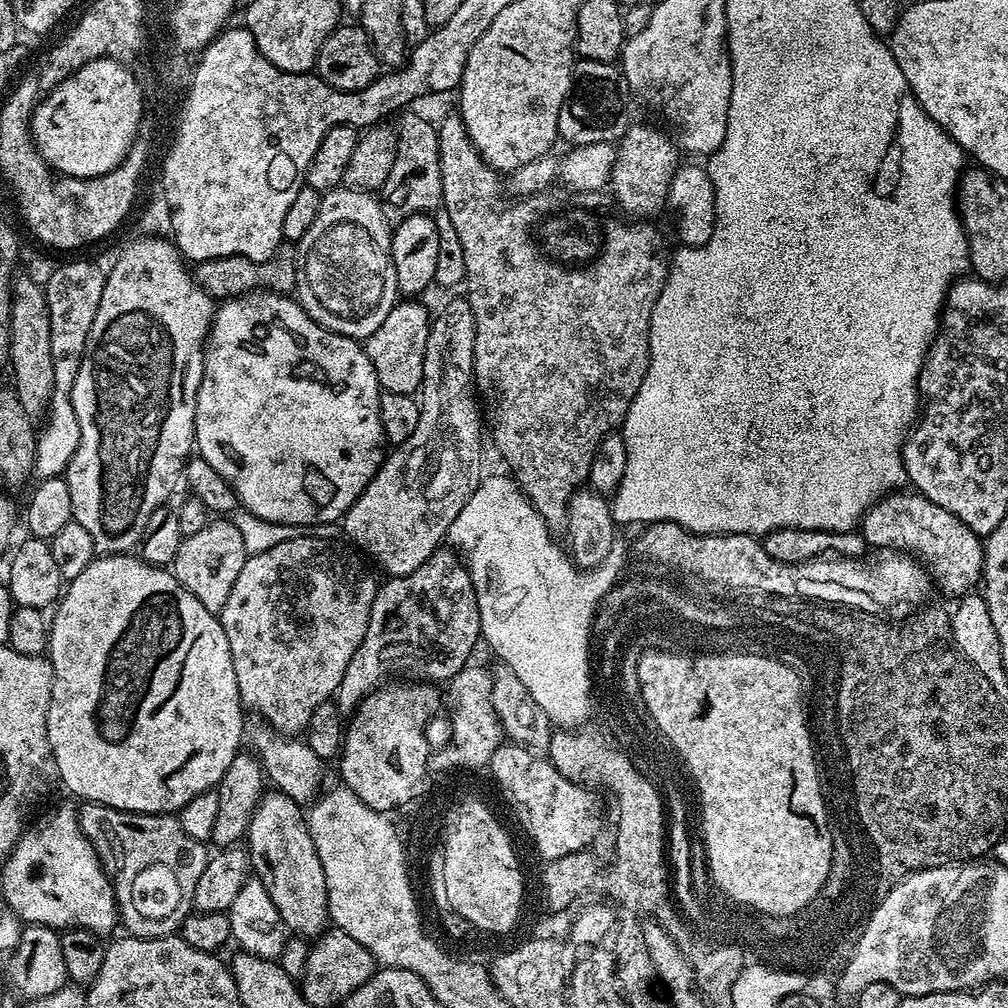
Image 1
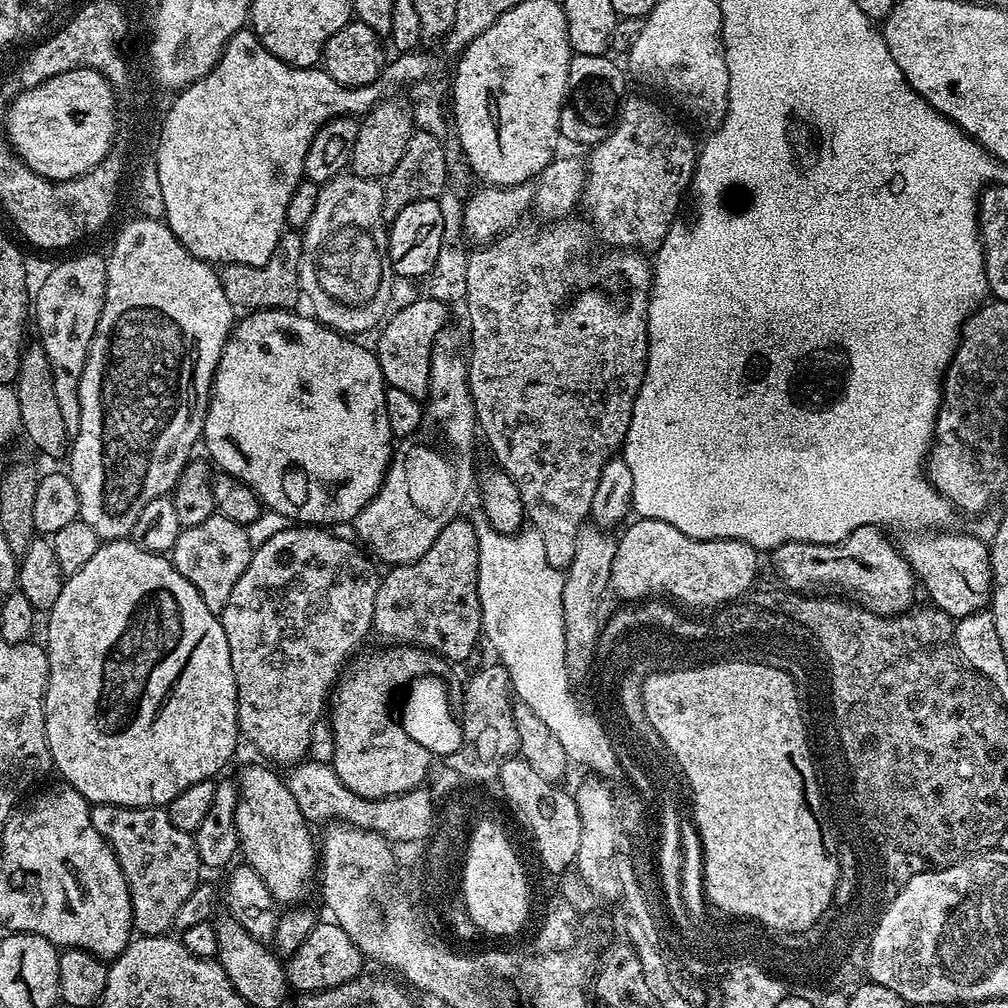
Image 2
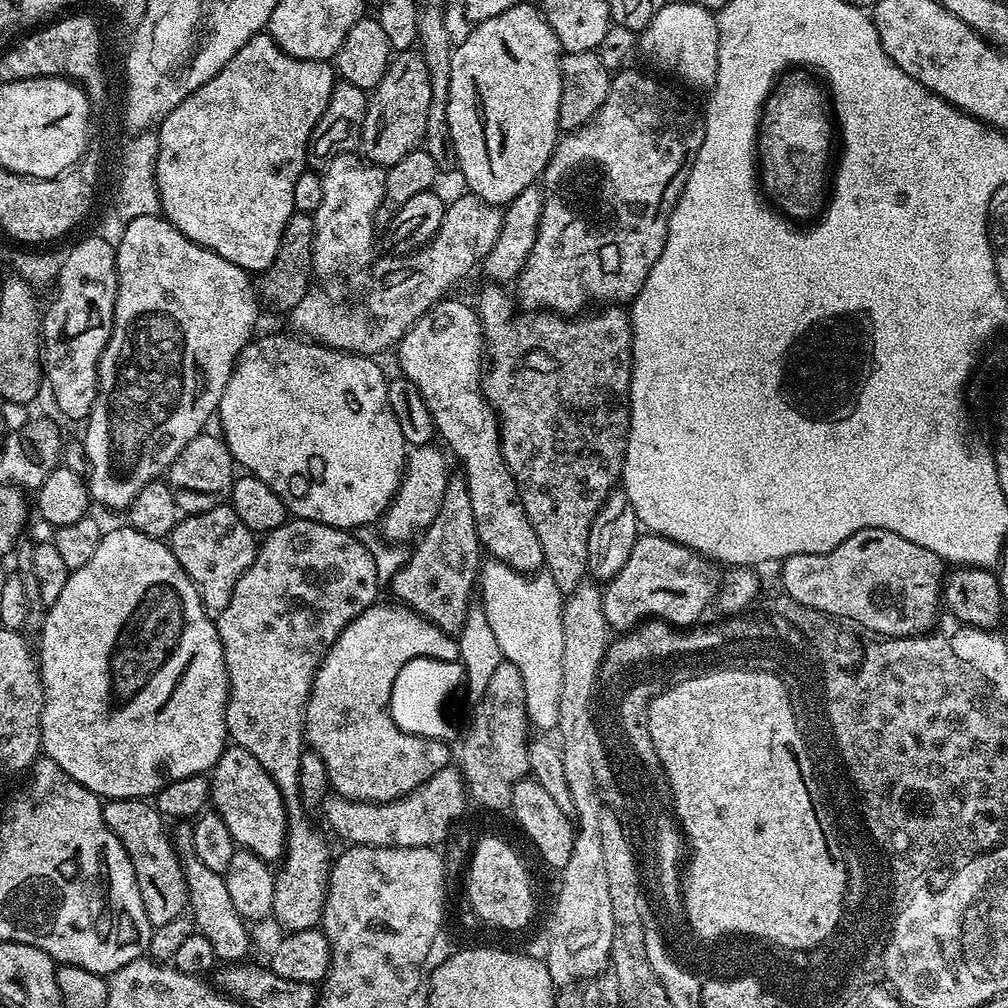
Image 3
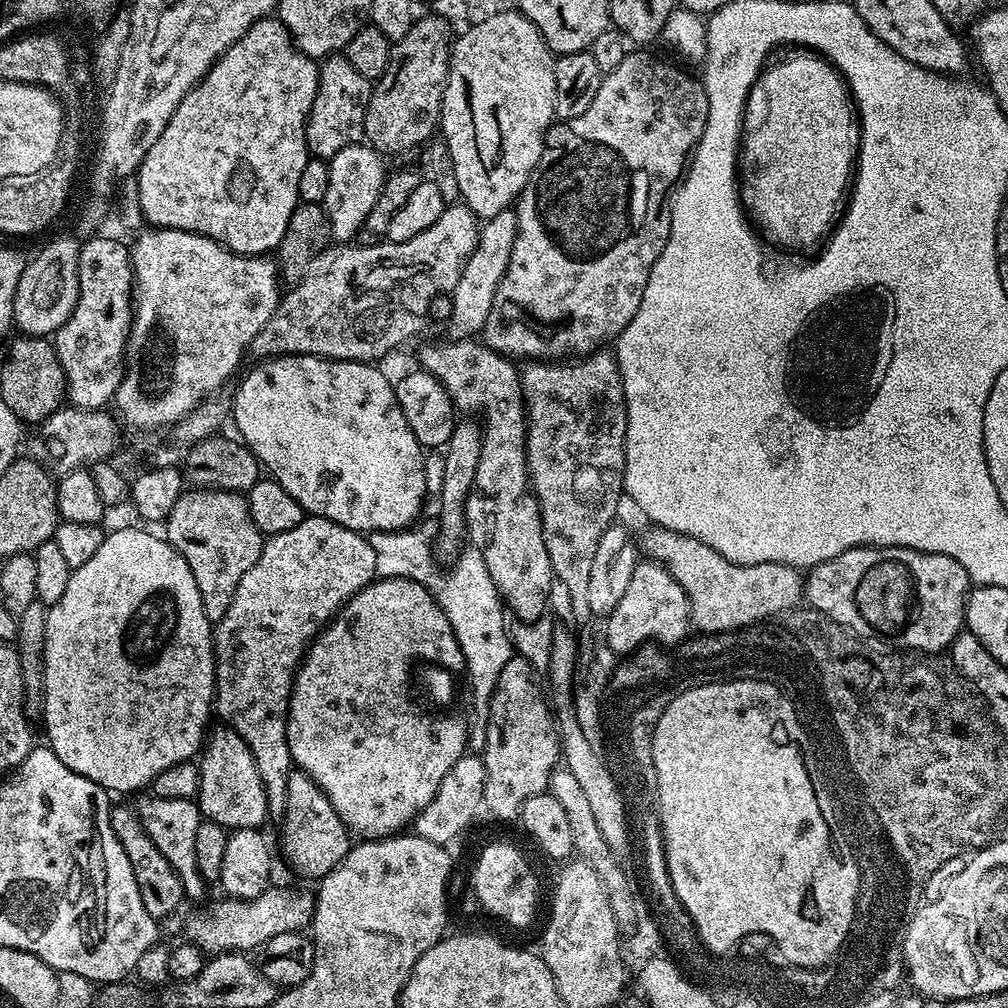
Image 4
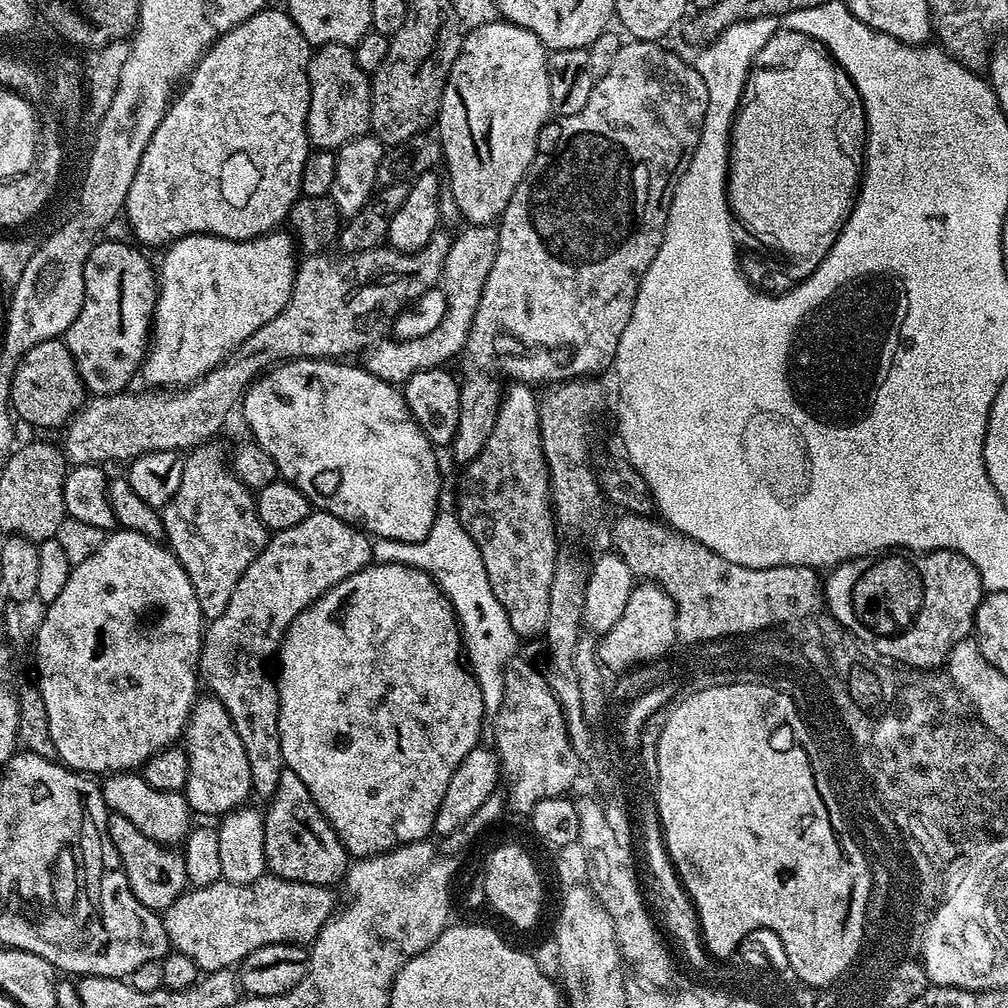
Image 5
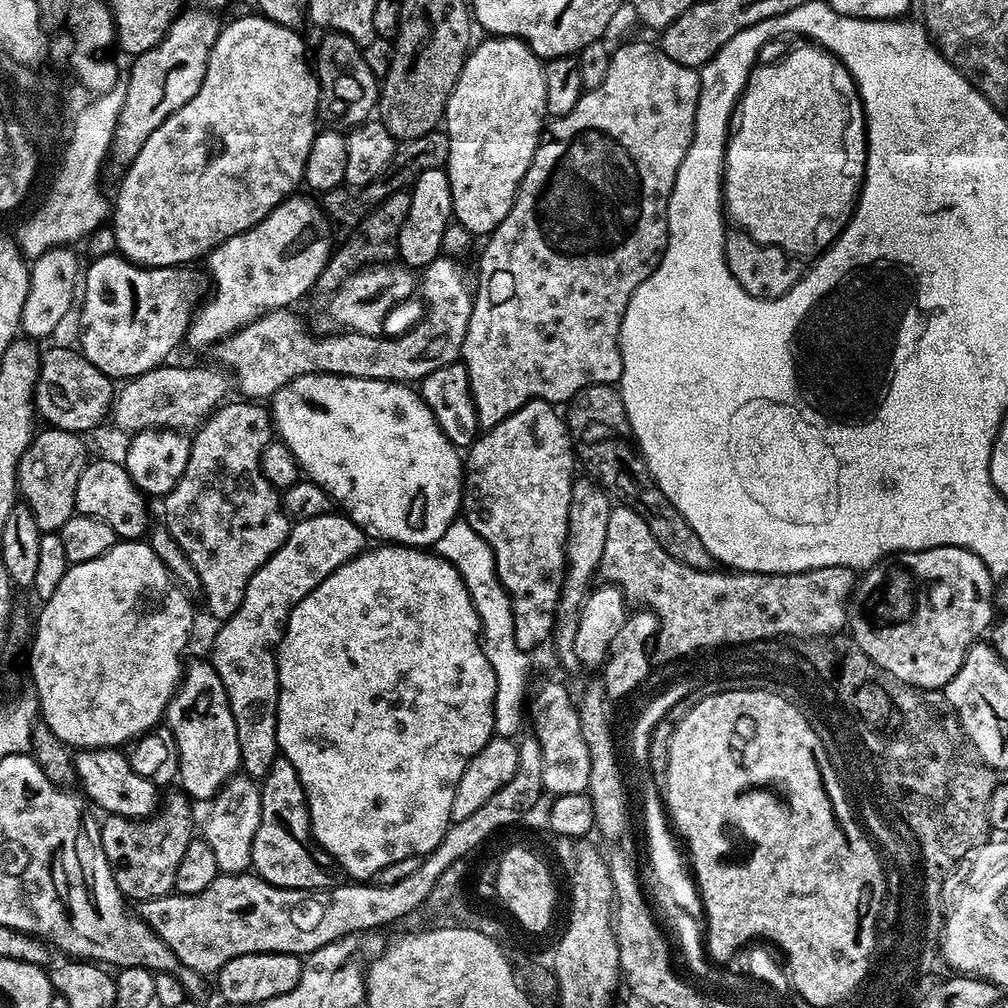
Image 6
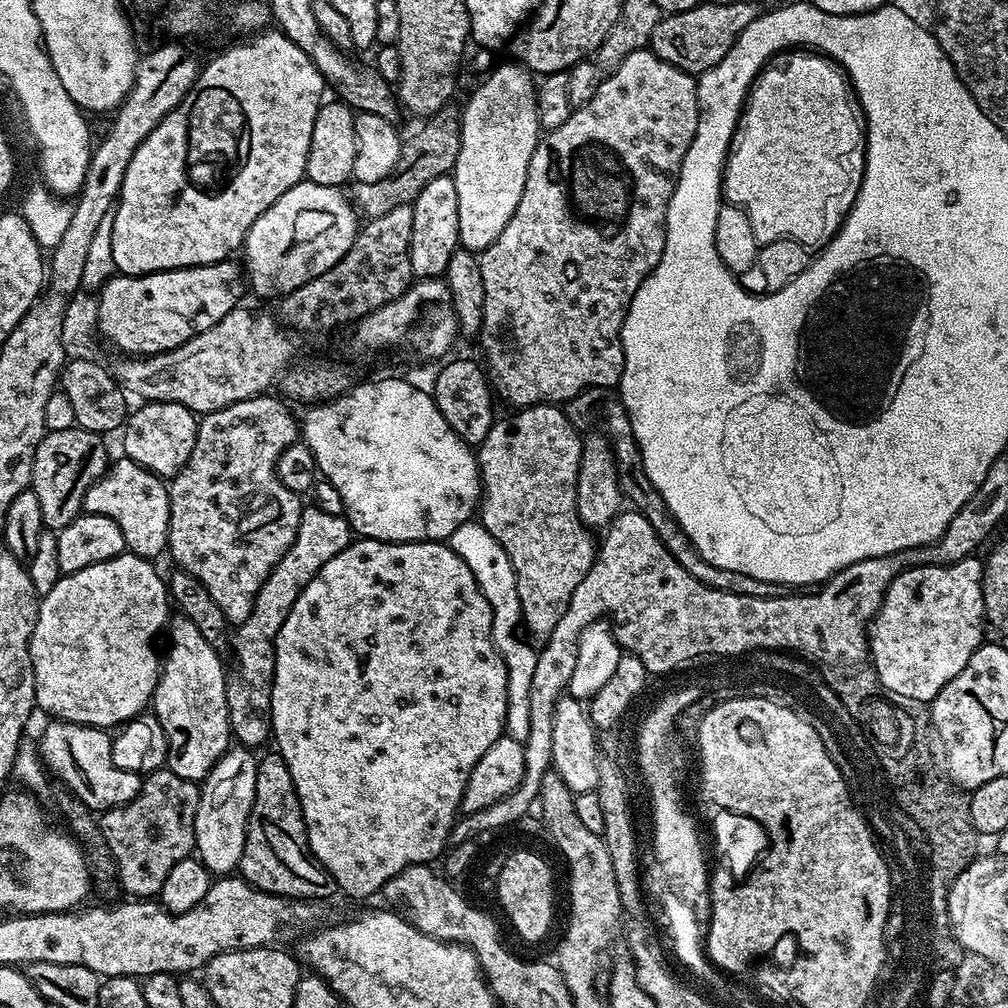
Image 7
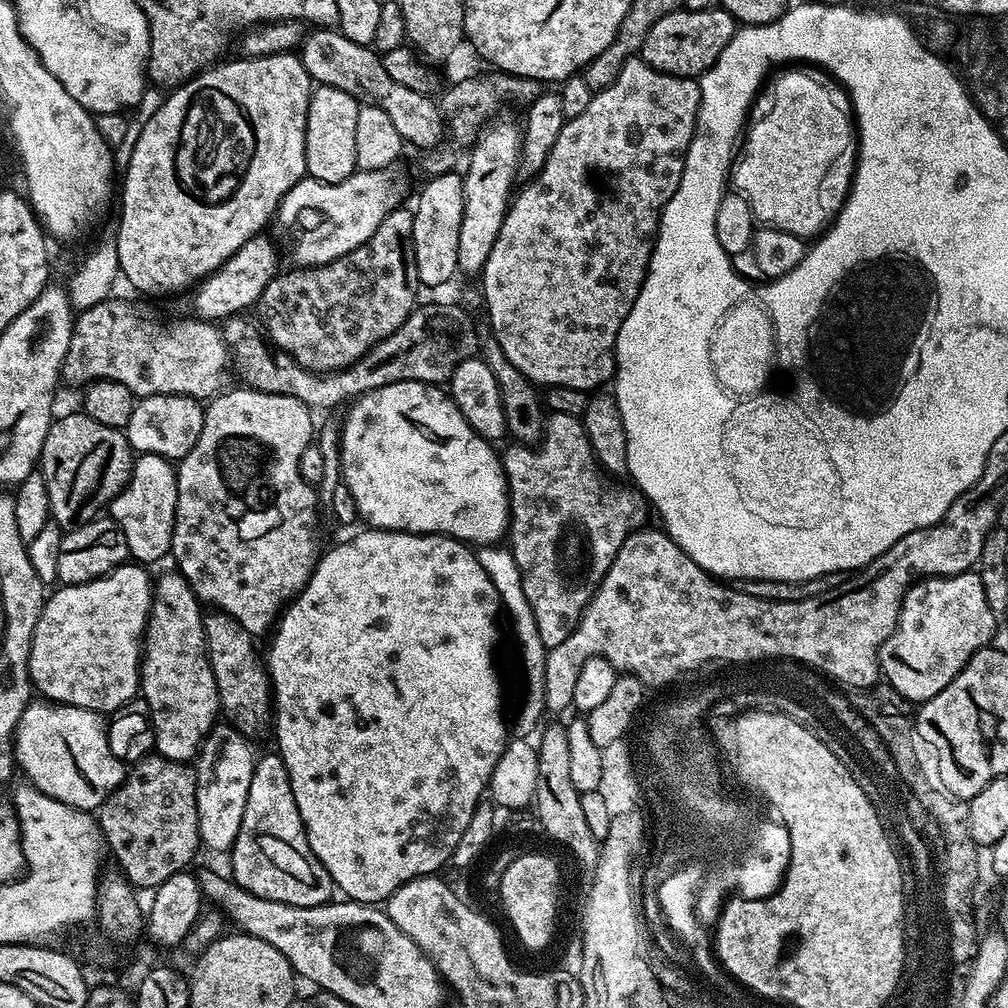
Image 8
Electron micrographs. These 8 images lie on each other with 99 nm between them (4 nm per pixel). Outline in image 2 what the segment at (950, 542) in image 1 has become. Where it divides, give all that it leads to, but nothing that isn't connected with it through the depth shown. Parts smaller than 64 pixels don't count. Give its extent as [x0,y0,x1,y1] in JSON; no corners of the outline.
[899,530,992,618]

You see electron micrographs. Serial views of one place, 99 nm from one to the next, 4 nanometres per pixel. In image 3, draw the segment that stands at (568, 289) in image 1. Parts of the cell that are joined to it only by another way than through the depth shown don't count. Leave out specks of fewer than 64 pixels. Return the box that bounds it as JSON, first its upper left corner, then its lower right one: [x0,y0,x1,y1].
[474,282,632,594]

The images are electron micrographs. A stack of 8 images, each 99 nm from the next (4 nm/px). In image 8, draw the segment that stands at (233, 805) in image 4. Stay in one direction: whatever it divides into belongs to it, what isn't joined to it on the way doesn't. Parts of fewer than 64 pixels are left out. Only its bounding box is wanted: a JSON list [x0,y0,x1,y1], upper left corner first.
[140,571,221,761]

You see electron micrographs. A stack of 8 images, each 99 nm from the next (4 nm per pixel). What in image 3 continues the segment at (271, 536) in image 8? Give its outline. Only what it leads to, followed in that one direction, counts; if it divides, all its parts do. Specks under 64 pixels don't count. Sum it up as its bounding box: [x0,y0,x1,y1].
[170,503,258,618]

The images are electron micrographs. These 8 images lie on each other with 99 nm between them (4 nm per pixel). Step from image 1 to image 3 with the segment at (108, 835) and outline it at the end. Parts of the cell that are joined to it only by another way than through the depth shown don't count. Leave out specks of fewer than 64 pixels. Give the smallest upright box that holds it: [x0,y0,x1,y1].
[103,798,188,927]

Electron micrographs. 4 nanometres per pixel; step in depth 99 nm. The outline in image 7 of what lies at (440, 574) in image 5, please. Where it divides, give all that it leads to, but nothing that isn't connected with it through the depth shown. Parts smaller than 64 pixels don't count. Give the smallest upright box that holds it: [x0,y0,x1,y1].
[450,519,536,741]

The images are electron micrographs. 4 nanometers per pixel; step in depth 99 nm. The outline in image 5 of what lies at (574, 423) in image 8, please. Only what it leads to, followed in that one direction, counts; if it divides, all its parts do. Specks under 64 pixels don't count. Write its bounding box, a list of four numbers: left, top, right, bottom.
[458,382,558,638]

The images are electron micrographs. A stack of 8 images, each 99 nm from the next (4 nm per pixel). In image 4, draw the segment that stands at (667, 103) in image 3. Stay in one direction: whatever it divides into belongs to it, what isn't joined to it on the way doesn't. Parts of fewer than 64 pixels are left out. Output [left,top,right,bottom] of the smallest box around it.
[483,50,707,362]

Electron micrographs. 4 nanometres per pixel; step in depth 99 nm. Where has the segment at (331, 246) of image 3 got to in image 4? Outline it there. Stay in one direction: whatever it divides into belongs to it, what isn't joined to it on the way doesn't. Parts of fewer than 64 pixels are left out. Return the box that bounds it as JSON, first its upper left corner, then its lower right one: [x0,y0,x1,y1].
[322,142,385,242]

